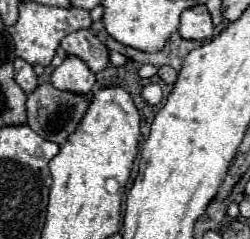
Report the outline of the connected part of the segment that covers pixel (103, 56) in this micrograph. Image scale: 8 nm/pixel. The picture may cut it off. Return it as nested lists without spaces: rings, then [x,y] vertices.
[[[89,29],[69,33],[61,41],[61,47],[67,51],[67,55],[81,57],[93,73],[99,73],[109,65],[109,49]]]

